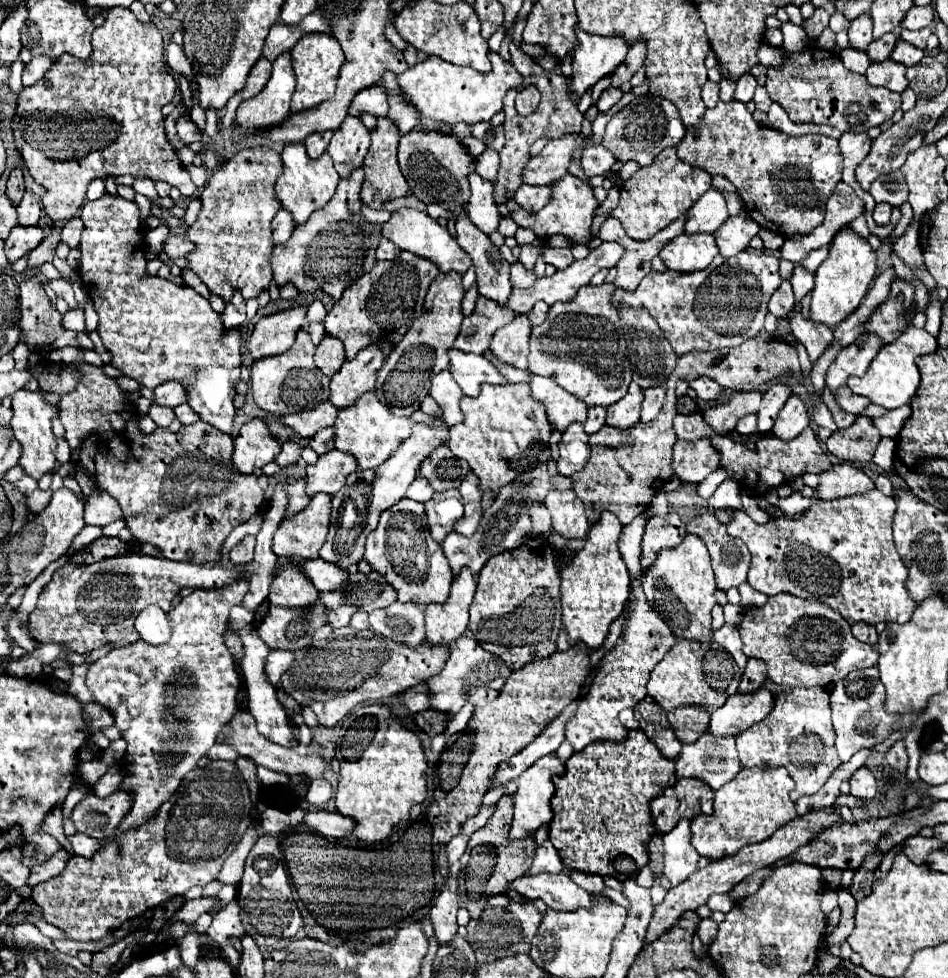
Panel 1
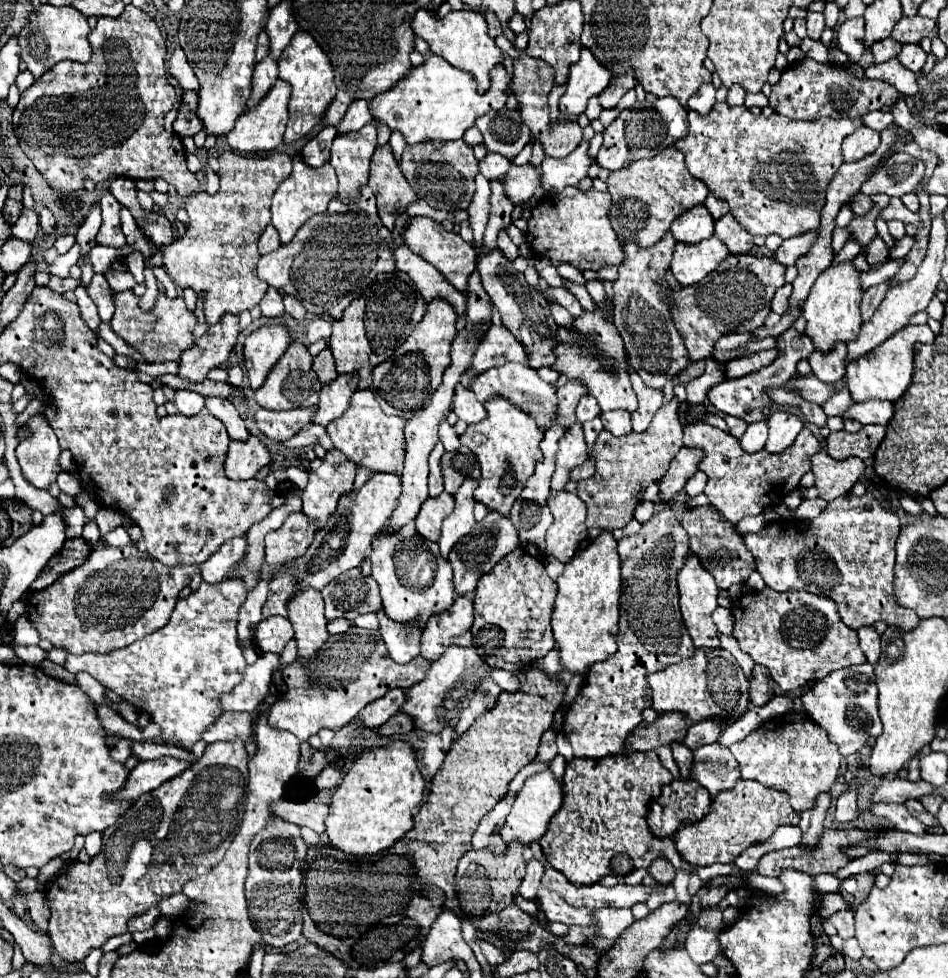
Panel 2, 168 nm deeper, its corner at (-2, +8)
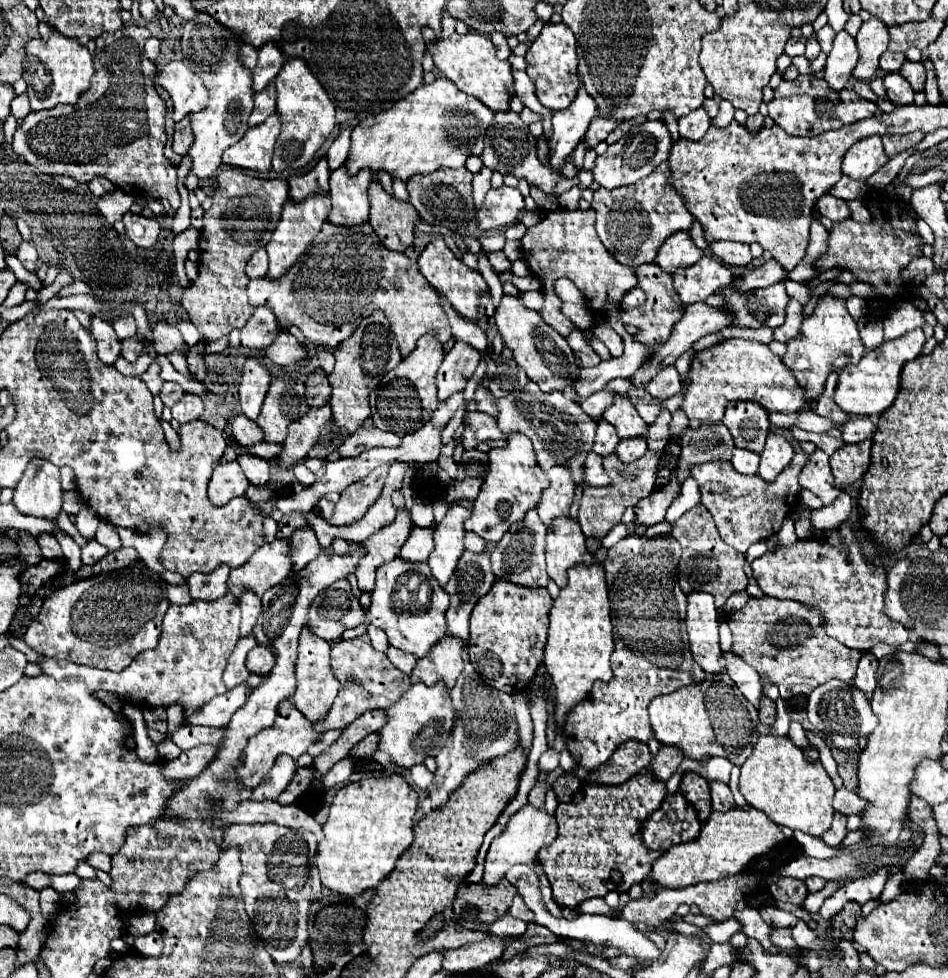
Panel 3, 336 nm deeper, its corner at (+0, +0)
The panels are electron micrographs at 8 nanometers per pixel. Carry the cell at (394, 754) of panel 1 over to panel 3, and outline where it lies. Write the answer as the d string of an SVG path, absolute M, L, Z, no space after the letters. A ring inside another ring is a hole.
M390 774L386 778L358 780L340 788L332 800L330 816L324 824L324 838L318 844L316 868L320 872L322 886L330 892L340 894L344 900L352 900L354 896L370 888L376 888L394 870L396 860L404 854L404 850L408 850L408 846L414 840L412 828L416 818L416 804L418 804L418 794L410 788L410 784L400 774Z

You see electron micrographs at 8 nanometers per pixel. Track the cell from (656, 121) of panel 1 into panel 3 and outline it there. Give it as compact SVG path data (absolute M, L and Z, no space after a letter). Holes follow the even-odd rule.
M646 122L646 124L640 124L640 126L632 126L632 130L626 136L622 136L616 144L608 146L608 150L602 156L596 158L594 180L602 188L608 188L608 190L634 184L640 178L654 172L654 168L660 162L666 162L670 148L672 148L672 140L670 140L668 126L664 122Z

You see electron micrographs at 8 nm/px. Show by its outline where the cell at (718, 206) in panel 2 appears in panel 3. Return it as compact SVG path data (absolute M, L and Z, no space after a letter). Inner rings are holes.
M694 222L694 226L690 228L690 238L692 238L692 242L700 248L700 250L708 250L708 242L706 242L706 238L704 238L704 232L702 232L702 228L700 228L700 224L698 222Z

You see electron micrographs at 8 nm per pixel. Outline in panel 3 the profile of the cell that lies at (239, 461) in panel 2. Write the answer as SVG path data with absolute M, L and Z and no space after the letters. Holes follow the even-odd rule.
M236 460L218 464L208 482L208 498L212 504L224 506L232 498L244 496L248 486L250 486L250 482L248 482L248 478L244 478L244 472L240 470L240 464Z

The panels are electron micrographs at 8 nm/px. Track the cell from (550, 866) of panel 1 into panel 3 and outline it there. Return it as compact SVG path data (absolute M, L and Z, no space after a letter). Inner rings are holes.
M514 896L512 904L509 908L509 913L514 918L518 918L526 922L526 924L530 924L530 922L534 922L534 914L532 914L532 910L528 909L524 900L520 898L520 896Z

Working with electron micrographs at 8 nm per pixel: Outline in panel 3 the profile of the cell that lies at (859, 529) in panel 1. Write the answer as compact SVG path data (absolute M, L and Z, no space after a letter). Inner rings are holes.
M842 524L840 532L844 536L844 546L848 546L848 556L822 538L808 538L798 540L794 546L778 546L774 552L756 558L752 562L752 572L760 590L766 596L818 606L824 616L826 634L848 648L866 652L878 642L894 646L906 642L910 630L884 614L886 572L864 560L862 546L848 524Z

